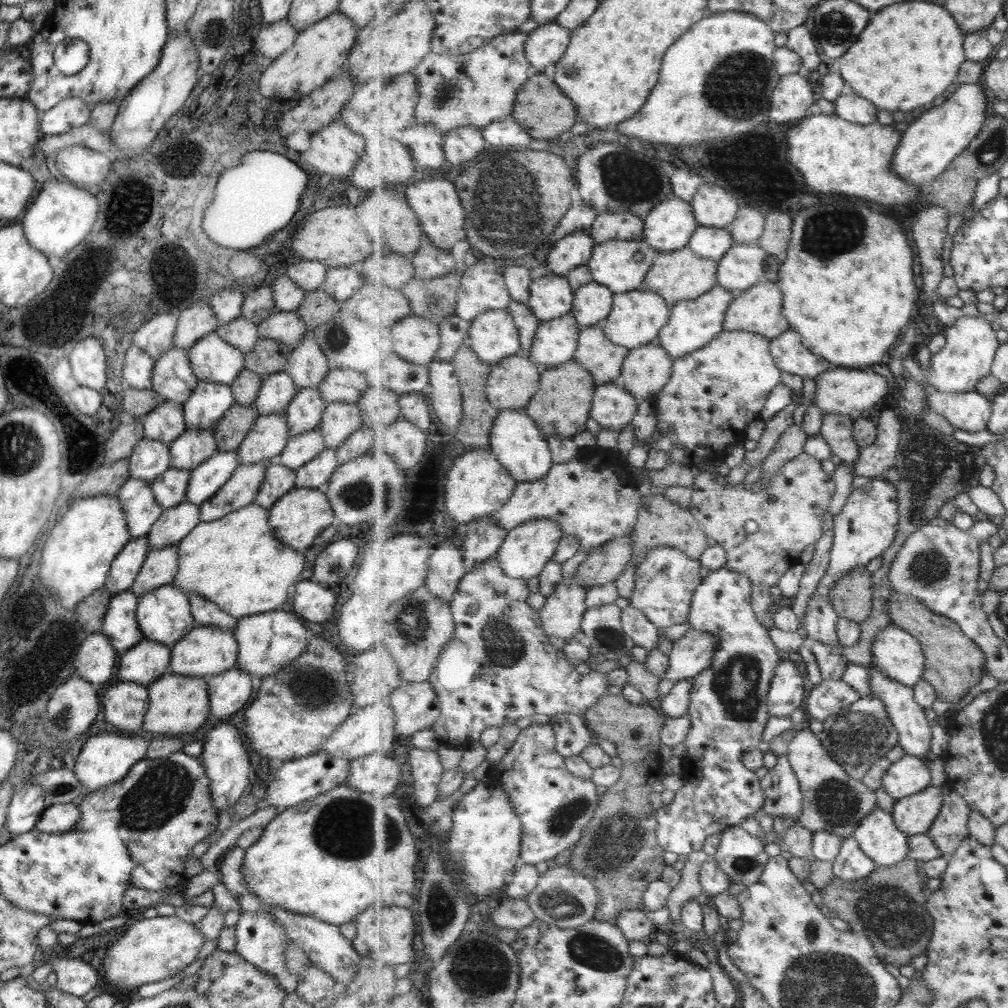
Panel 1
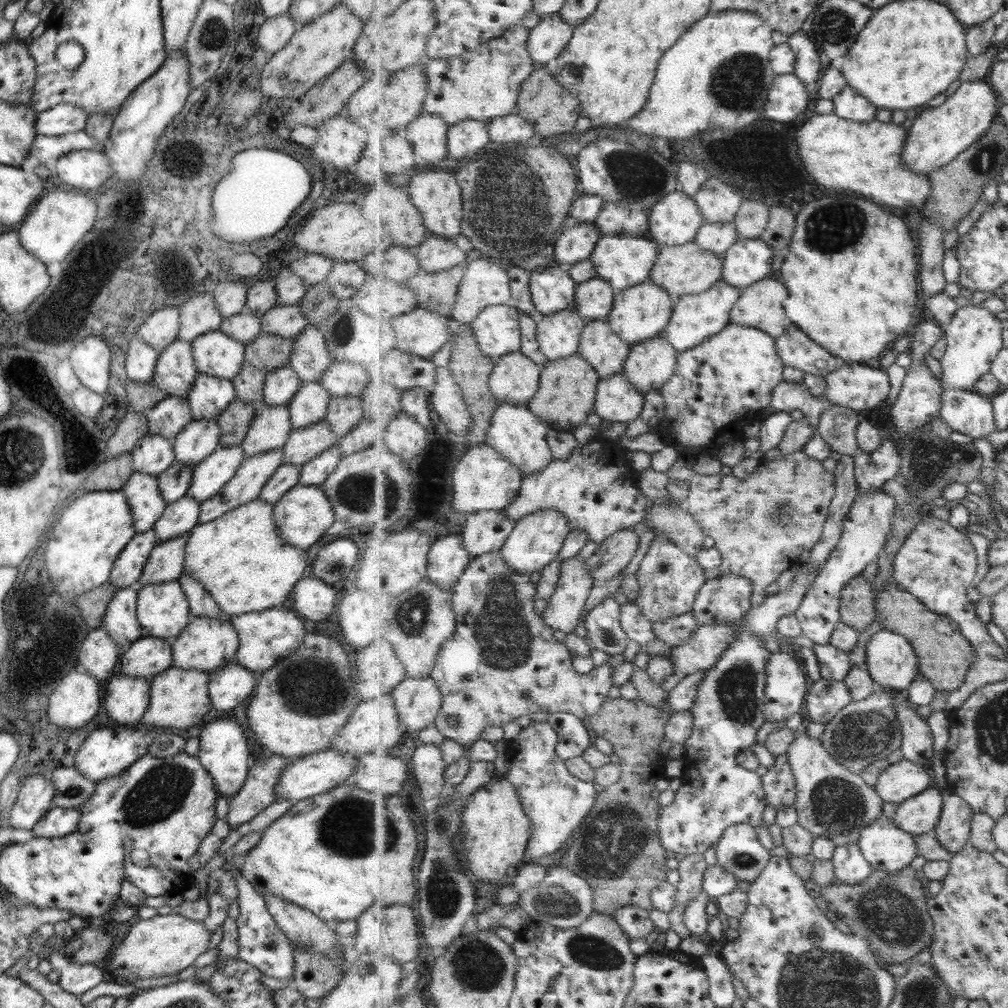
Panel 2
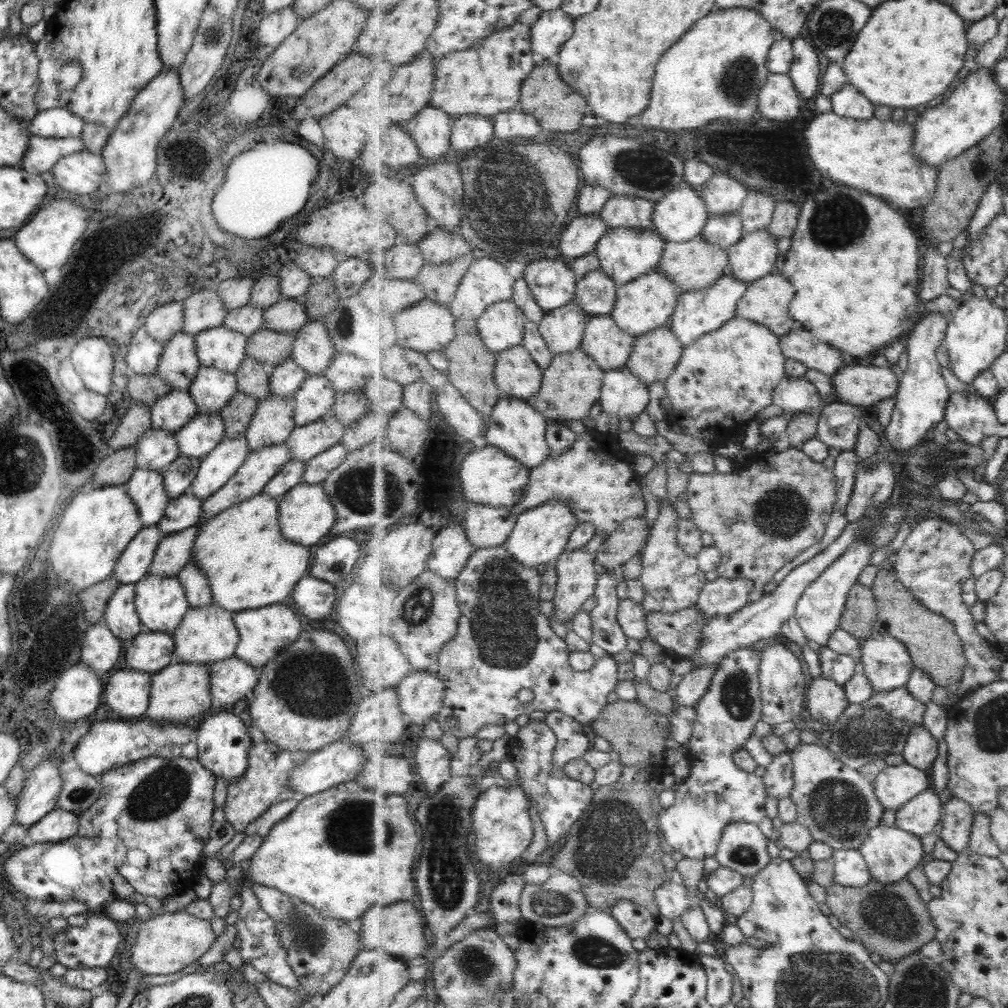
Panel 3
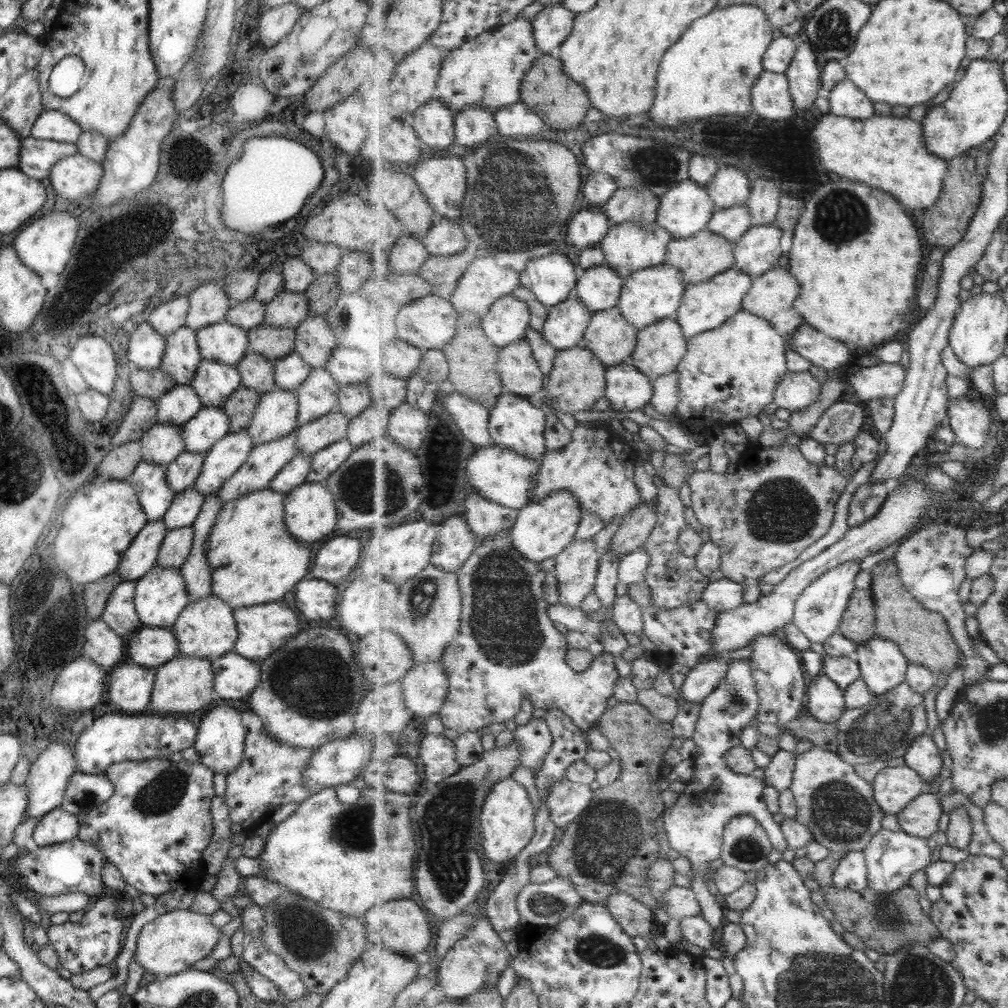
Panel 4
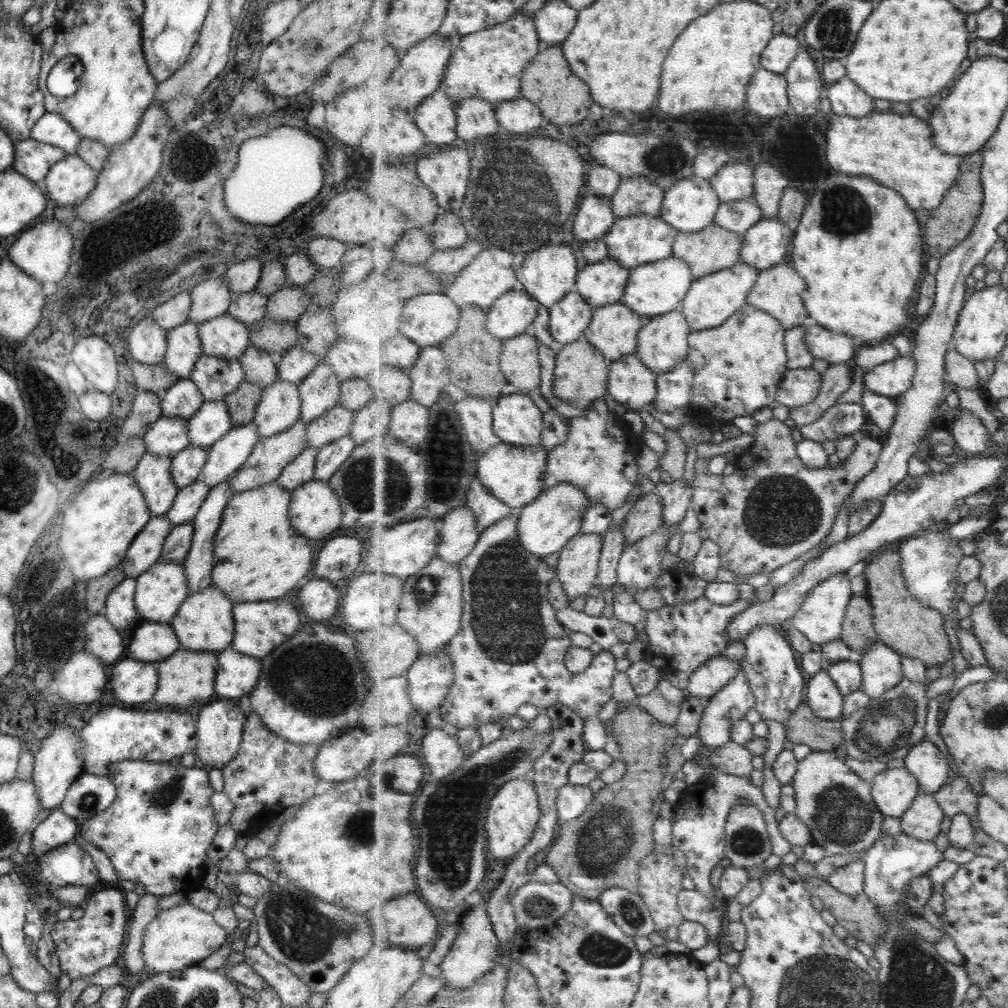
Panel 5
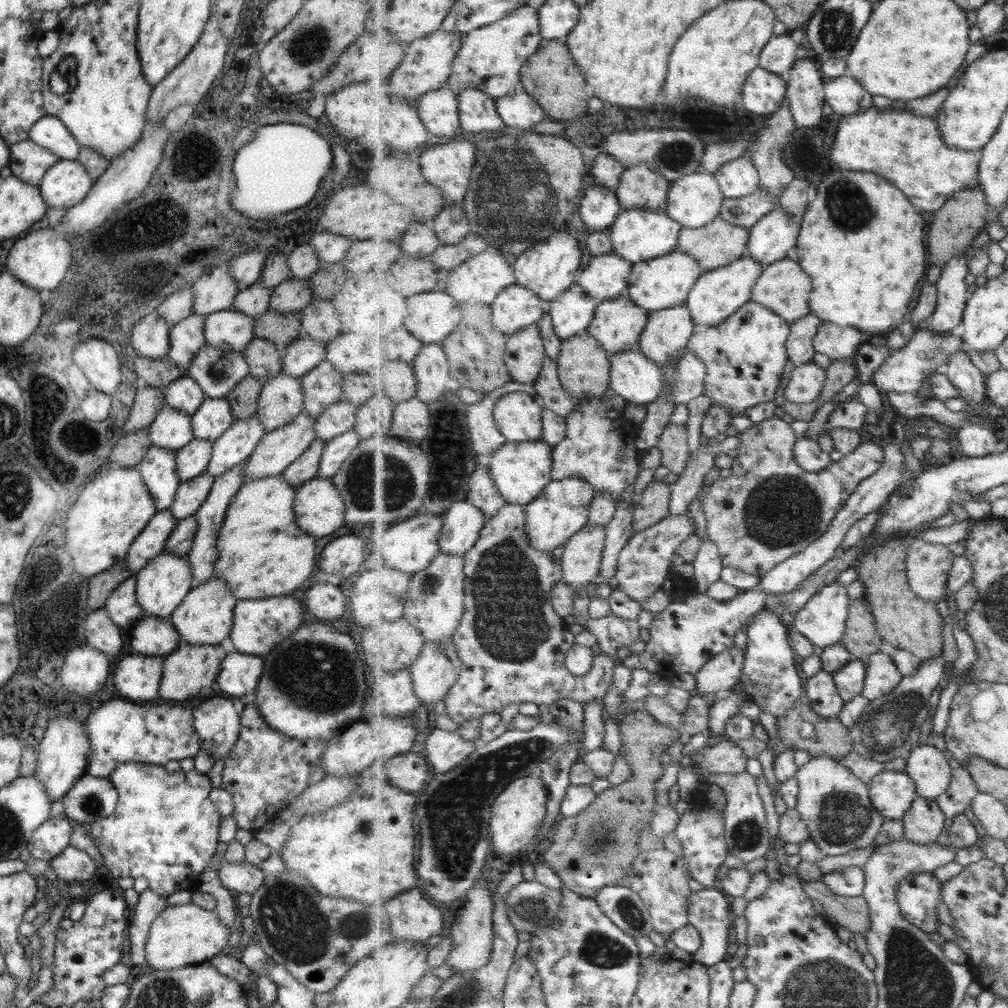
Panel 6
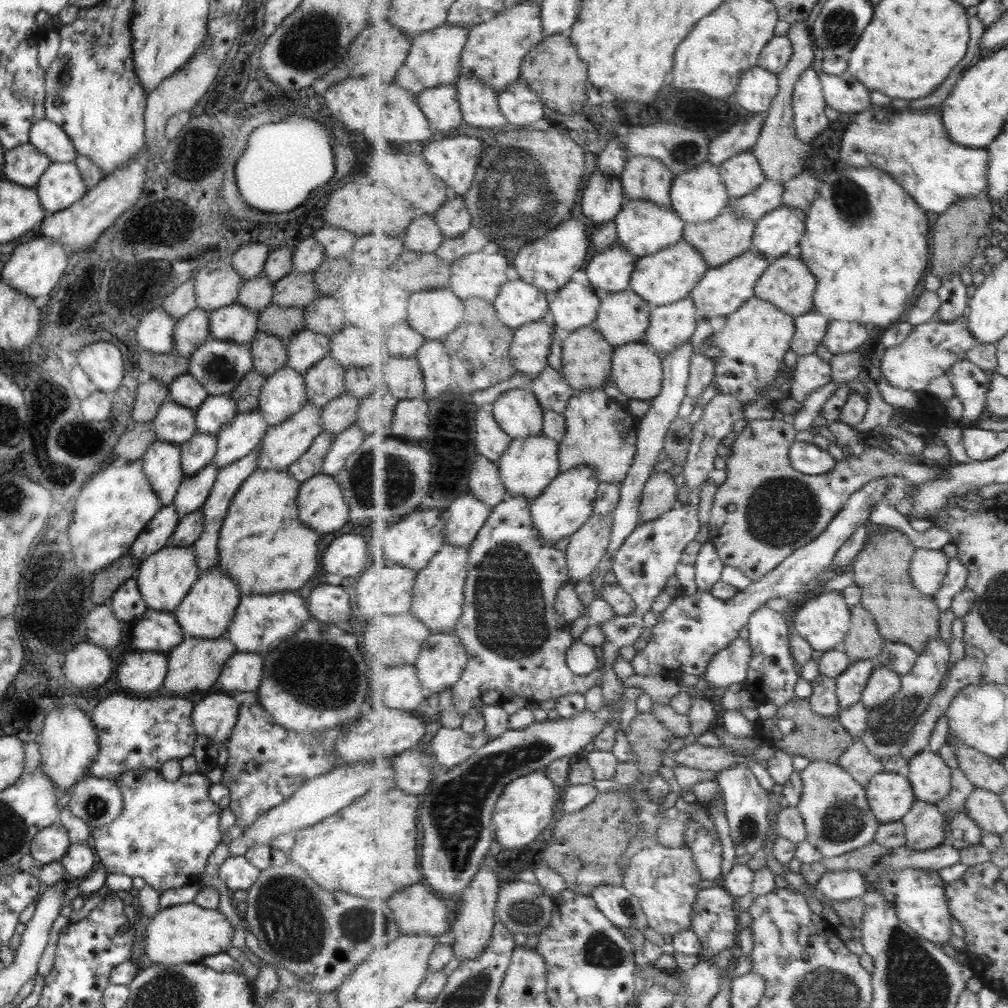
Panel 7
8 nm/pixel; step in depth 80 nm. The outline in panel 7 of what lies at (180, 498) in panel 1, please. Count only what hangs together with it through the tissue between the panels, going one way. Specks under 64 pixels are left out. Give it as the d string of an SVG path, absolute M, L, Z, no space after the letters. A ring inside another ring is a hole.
M194 433L187 442L179 446L180 464L183 476L195 474L199 468L207 466L215 456L216 436Z

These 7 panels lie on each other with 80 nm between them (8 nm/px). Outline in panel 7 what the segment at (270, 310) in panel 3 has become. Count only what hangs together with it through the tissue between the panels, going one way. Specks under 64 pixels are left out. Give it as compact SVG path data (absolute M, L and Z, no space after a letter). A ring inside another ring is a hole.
M291 270L283 278L272 283L271 305L282 307L304 307L318 292L314 283L314 273L300 273Z

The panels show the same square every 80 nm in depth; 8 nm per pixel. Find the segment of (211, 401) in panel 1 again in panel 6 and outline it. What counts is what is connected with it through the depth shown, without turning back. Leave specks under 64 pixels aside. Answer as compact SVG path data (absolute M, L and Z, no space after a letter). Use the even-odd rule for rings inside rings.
M205 344L193 355L186 368L186 375L199 385L204 396L213 398L224 397L247 374L248 364L242 351L224 351Z

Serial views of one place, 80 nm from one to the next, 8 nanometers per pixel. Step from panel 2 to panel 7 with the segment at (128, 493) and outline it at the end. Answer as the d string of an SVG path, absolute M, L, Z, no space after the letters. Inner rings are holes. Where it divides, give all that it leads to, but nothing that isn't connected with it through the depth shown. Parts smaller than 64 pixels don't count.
M154 441L139 460L161 507L172 504L178 486L184 478L181 472L180 450L175 444Z

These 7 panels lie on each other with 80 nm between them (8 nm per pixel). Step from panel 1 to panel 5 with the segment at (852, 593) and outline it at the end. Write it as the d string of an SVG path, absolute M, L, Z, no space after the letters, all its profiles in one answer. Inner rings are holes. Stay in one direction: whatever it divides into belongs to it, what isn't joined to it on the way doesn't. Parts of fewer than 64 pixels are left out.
M866 592L855 593L849 603L840 638L861 655L879 641L872 602Z

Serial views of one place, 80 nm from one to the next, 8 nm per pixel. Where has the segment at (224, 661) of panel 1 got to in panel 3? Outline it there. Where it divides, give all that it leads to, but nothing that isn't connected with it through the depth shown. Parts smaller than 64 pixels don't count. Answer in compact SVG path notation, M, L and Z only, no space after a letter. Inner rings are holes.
M213 602L199 608L189 608L171 637L174 642L171 663L197 663L207 666L212 662L233 657L238 643L232 612L223 610Z

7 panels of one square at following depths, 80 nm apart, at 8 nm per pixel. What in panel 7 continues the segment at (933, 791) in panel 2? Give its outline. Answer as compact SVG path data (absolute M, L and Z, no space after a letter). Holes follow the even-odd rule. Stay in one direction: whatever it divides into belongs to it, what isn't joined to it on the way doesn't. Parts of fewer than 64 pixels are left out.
M917 800L902 818L906 828L906 845L915 850L931 850L948 842L948 819L940 805Z

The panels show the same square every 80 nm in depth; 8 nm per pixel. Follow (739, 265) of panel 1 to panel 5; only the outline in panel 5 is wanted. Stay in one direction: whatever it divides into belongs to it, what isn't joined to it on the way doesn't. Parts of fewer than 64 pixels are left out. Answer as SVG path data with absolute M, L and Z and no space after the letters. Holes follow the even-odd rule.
M779 216L761 219L742 240L741 262L750 264L759 272L779 265L787 254L791 230Z

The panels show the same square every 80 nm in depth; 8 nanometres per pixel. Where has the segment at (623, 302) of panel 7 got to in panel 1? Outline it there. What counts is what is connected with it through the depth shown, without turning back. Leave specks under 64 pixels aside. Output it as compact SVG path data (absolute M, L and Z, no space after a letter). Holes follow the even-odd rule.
M593 325L581 327L579 346L576 350L575 359L577 359L593 375L597 385L604 385L608 382L619 382L622 376L623 365L628 357L629 349L619 346L607 336L602 325Z

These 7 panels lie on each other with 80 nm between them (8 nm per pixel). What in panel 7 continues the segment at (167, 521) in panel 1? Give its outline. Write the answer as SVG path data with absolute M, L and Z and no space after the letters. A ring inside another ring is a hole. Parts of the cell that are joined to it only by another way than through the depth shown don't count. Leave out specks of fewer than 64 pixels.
M210 462L207 466L199 468L195 474L184 476L180 482L172 501L179 518L198 511L205 503L218 472L213 466Z

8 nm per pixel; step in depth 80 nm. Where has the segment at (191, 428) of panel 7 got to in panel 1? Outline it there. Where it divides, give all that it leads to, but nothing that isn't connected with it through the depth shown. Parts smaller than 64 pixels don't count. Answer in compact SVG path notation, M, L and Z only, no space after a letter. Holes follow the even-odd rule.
M142 439L135 444L127 460L130 479L152 481L170 468L171 454L168 446L161 444L159 440Z

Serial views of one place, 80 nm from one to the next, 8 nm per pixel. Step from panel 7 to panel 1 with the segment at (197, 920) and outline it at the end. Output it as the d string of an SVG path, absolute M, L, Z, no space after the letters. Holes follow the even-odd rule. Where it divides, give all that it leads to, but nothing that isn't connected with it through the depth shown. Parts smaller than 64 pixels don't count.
M175 916L143 918L128 926L121 938L105 952L101 962L105 984L115 993L125 993L144 984L174 977L196 960L203 945L203 936L197 928Z

